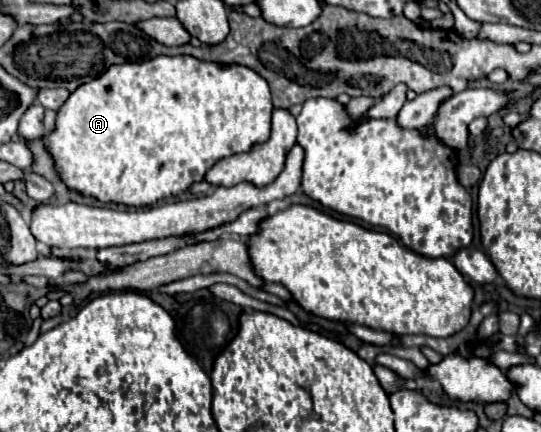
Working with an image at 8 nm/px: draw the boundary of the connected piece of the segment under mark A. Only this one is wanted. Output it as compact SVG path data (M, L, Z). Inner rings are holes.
M154 57L148 61L140 63L124 63L124 65L112 65L106 73L100 77L92 79L90 83L80 85L70 99L62 105L62 109L56 115L56 129L48 135L48 151L52 153L56 161L56 169L62 177L62 181L70 187L76 189L84 195L98 197L100 201L114 201L114 203L124 203L128 207L144 207L144 205L154 205L160 199L168 199L178 195L180 191L188 191L188 187L196 181L202 181L206 171L220 159L236 155L236 153L248 153L254 145L260 145L268 141L270 137L270 117L272 117L272 99L270 99L270 89L268 83L252 69L242 67L242 65L220 65L220 63L208 63L200 61L196 57Z

